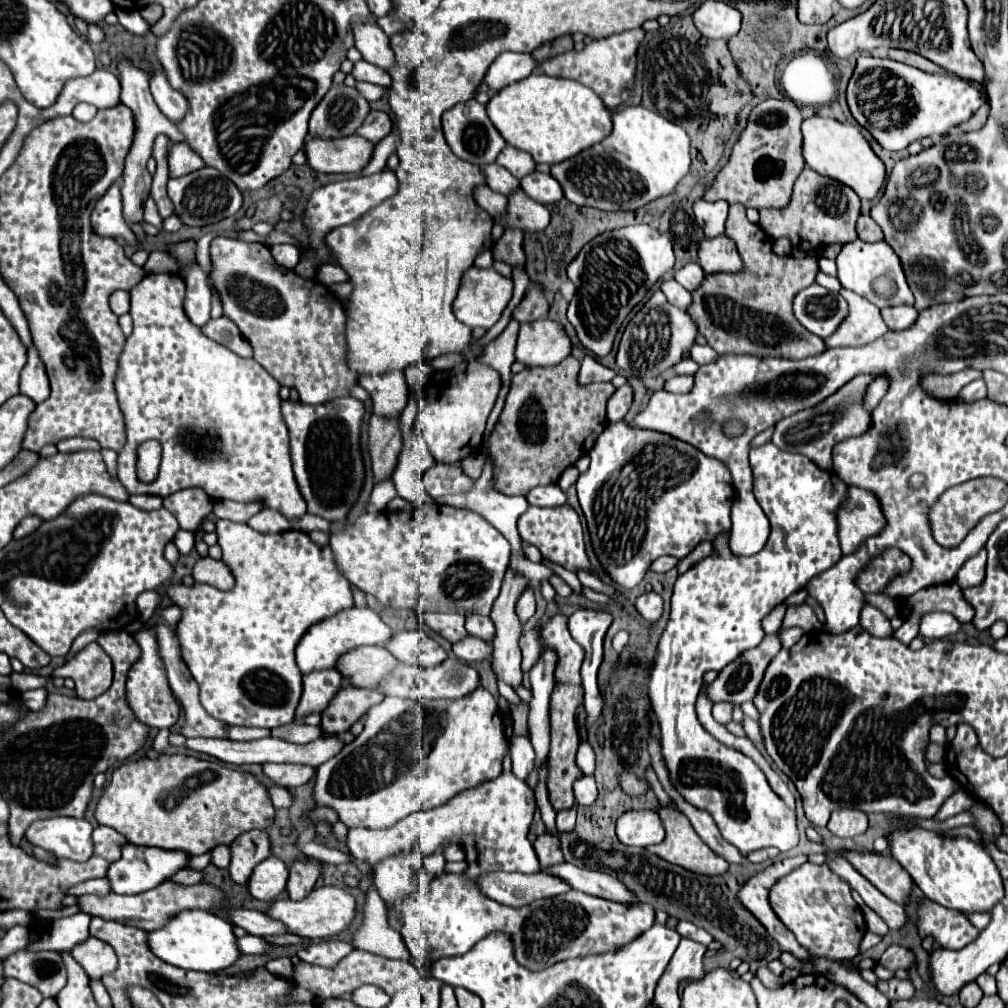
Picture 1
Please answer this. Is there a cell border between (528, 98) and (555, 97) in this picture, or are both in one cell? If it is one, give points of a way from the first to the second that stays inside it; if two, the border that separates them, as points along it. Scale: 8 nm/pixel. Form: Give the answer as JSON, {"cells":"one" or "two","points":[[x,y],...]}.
{"cells":"one","points":[[541,96]]}

